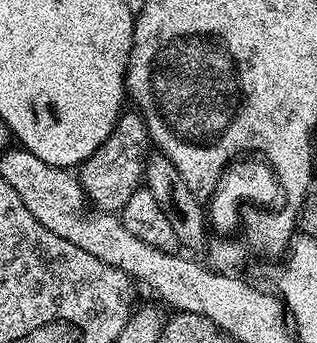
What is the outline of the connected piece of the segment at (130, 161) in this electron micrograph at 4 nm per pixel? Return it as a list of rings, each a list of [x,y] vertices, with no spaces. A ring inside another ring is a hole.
[[[128,111],[121,113],[110,138],[98,148],[92,159],[80,166],[81,179],[86,182],[92,180],[92,188],[90,184],[85,189],[85,197],[97,211],[114,214],[126,208],[129,198],[139,191],[143,183],[144,163],[150,148],[148,128],[139,112]]]

